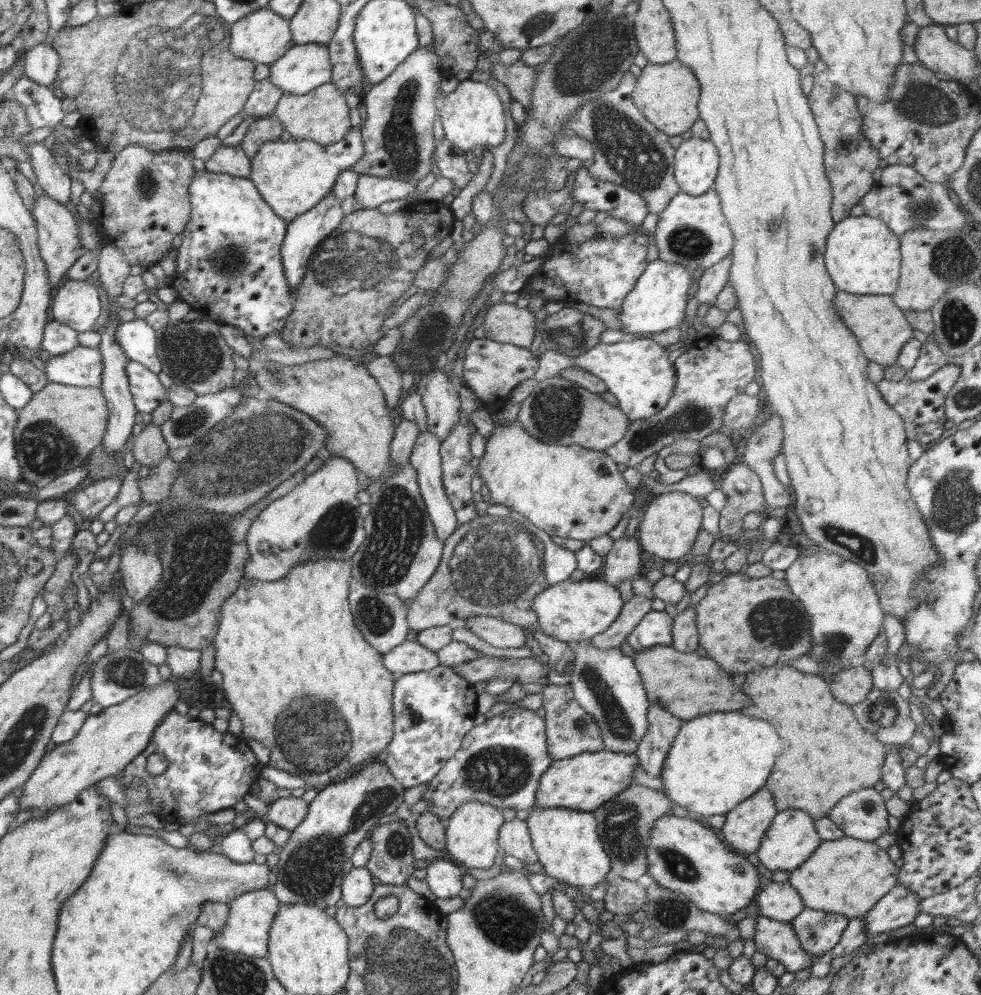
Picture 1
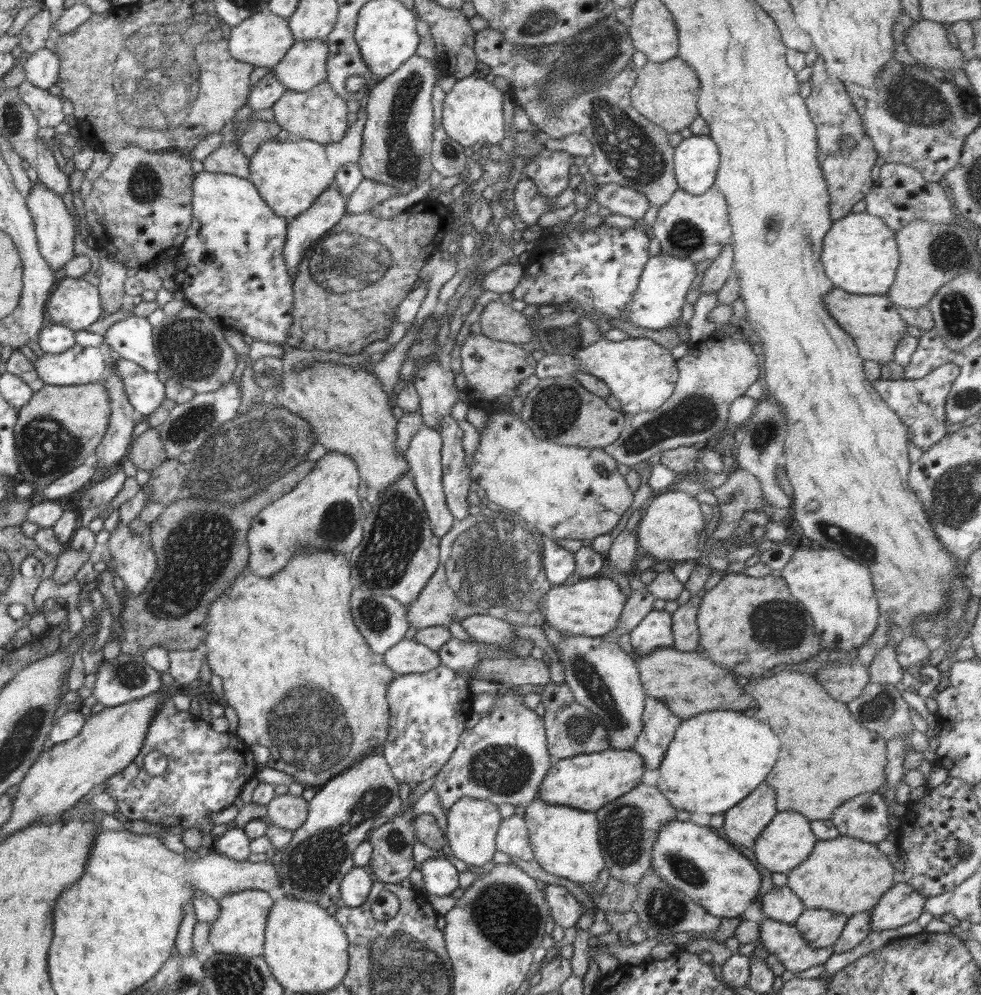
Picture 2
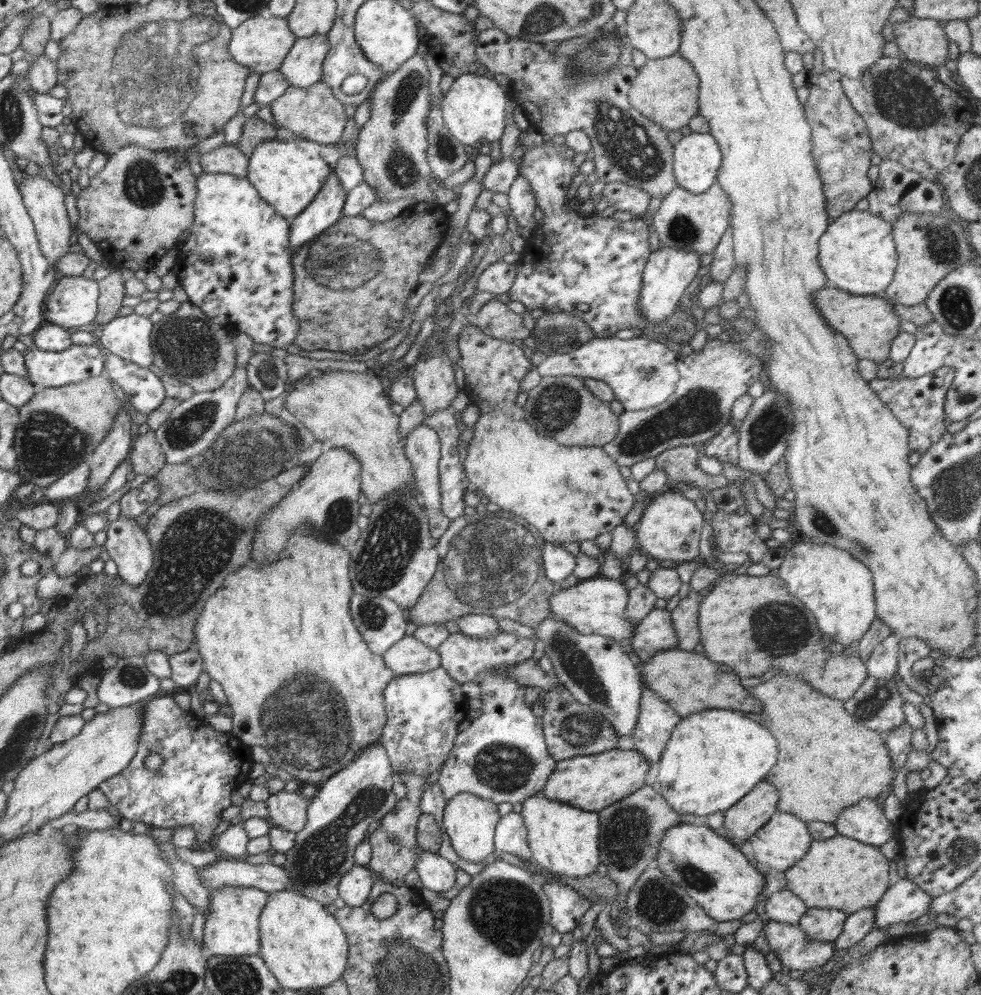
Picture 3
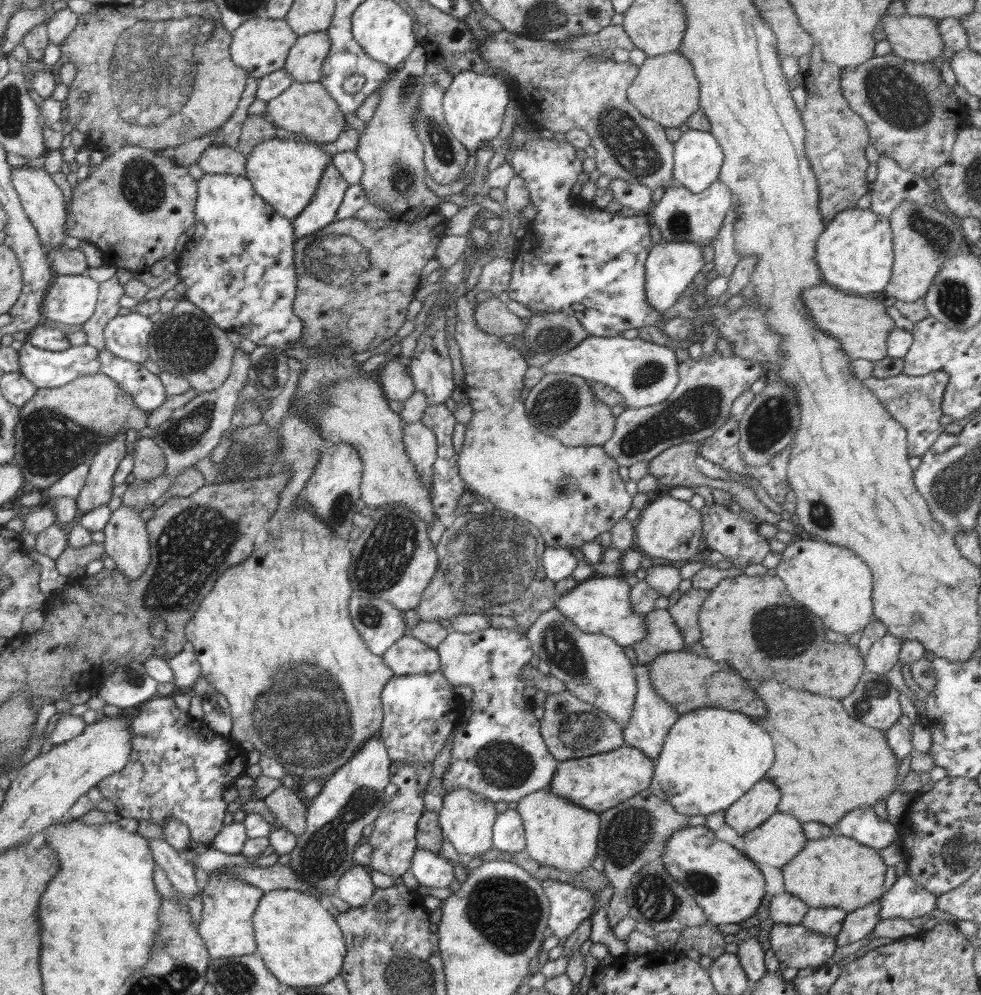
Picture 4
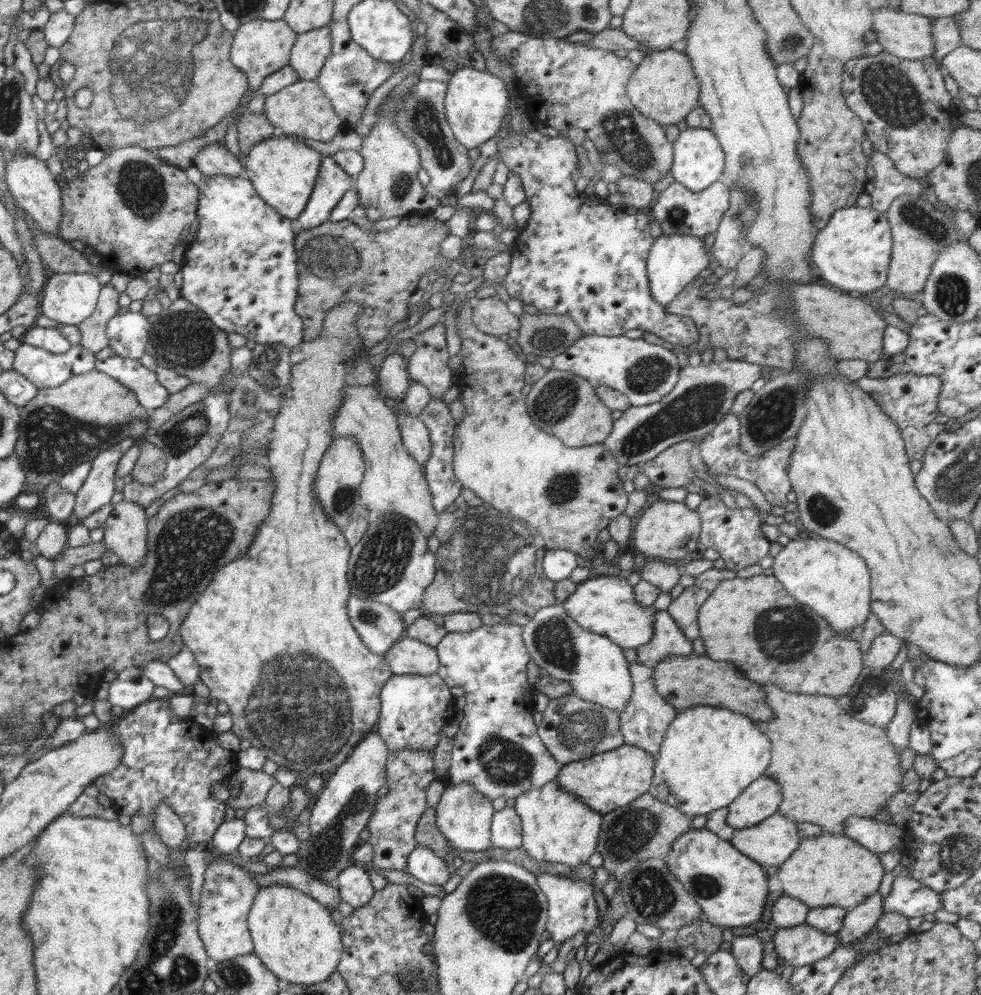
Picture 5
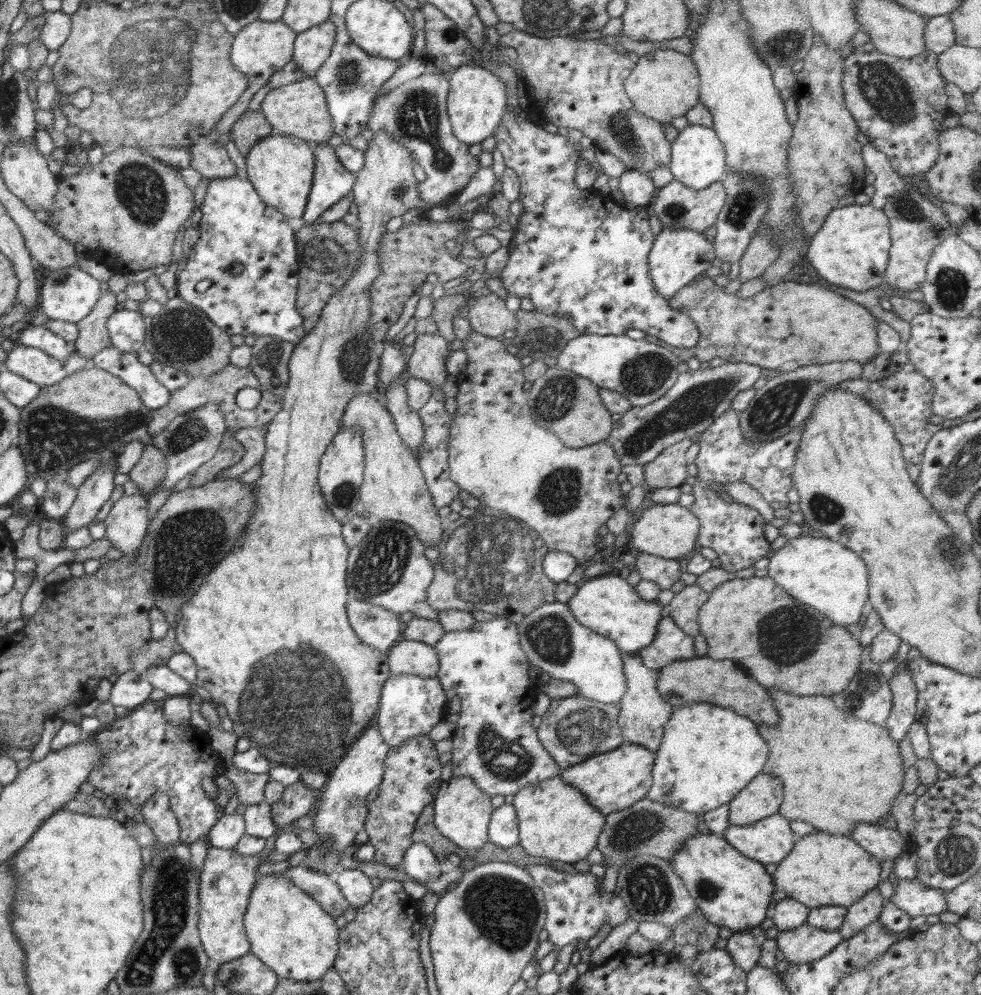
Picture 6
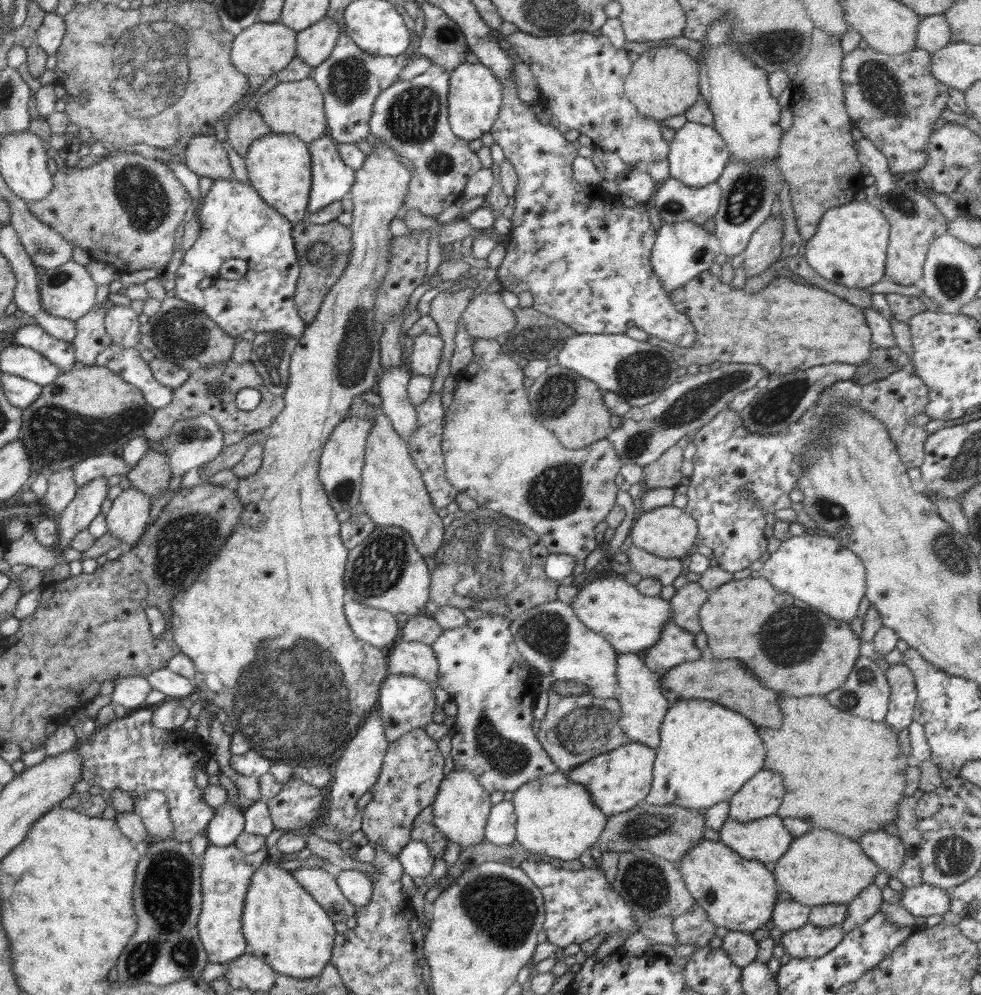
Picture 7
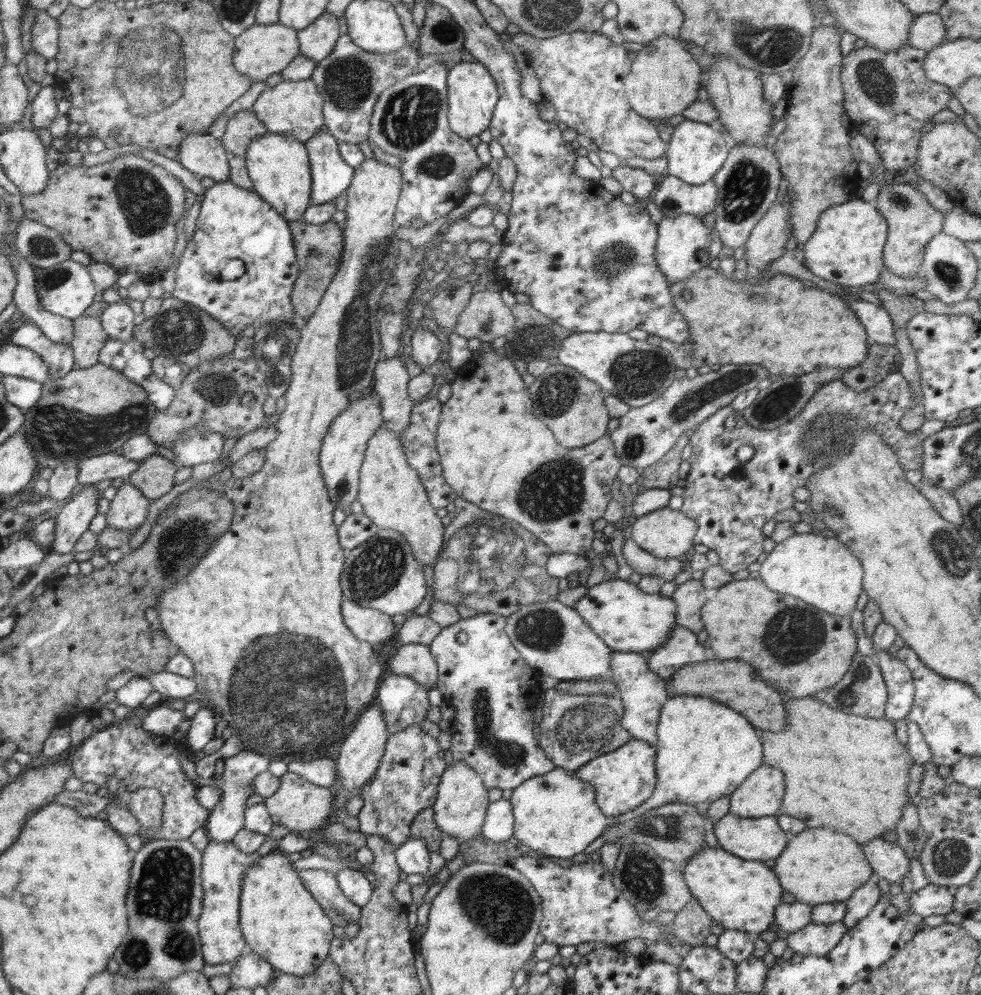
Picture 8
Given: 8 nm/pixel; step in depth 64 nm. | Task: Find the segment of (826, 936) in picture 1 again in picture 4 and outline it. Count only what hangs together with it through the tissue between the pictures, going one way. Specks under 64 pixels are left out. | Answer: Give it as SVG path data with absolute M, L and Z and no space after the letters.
M808 907L801 925L820 936L836 937L842 928L847 912L834 907Z

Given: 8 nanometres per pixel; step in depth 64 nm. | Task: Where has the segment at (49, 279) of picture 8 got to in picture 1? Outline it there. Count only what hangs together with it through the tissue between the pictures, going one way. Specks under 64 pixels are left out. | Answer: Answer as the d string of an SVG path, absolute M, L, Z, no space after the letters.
M66 278L63 286L54 291L50 318L78 332L93 330L102 314L102 302L96 286L82 280Z

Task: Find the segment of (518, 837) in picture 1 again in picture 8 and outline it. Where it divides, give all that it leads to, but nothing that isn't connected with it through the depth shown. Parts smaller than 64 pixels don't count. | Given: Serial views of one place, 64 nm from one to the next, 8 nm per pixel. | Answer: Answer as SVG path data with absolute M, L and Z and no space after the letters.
M500 798L490 802L481 834L492 842L506 842L514 834L514 815L508 799Z

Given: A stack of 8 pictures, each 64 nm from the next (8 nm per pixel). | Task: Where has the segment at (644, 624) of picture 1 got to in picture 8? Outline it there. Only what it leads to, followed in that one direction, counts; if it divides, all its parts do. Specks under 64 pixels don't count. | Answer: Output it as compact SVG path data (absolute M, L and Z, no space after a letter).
M676 625L670 630L666 641L652 650L652 656L649 657L648 669L667 682L676 672L672 668L680 668L690 662L702 662L704 648L696 642L696 634Z

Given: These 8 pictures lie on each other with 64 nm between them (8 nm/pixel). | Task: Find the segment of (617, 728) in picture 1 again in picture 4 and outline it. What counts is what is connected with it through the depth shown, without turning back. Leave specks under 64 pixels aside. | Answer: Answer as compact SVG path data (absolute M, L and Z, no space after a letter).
M555 608L542 614L536 623L526 630L526 636L530 640L533 653L540 657L540 661L546 661L550 667L550 675L558 678L564 684L566 691L577 696L582 702L592 704L598 710L608 714L620 726L621 731L628 726L634 712L637 681L635 667L630 663L630 657L626 656L622 647L615 644L608 636L580 631Z

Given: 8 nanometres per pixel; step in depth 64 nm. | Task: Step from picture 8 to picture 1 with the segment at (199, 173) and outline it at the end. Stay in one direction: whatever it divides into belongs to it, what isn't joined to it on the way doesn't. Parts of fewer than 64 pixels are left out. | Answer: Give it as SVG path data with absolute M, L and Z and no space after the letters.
M222 145L215 154L205 160L205 171L250 179L251 160L245 156L240 145L236 147Z

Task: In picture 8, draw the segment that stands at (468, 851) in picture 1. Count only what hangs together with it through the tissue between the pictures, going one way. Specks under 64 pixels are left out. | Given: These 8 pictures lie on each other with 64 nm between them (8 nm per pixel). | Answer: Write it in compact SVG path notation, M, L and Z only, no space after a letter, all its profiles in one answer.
M450 759L440 778L436 800L431 806L434 810L436 826L446 836L452 836L460 843L472 840L481 834L488 804L490 804L488 790L478 773L474 772L470 766Z

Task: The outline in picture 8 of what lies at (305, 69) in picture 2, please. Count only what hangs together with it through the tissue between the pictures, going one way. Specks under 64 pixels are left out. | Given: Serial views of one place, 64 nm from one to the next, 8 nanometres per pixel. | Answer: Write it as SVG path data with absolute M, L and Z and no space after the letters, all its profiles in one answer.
M326 10L310 26L299 30L297 36L300 54L312 62L322 62L340 36L340 25L336 16Z

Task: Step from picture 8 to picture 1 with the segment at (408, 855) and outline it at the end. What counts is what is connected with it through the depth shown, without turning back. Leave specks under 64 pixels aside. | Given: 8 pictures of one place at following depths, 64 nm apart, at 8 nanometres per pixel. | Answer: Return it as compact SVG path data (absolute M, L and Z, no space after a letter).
M434 859L428 866L425 877L430 890L438 899L456 898L462 890L463 871L444 859Z

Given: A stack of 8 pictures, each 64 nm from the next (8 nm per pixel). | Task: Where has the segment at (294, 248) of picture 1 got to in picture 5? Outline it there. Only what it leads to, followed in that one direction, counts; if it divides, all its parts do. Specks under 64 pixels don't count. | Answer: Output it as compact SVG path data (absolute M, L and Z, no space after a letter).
M323 155L323 162L313 188L312 195L298 216L300 231L312 230L330 219L330 214L337 208L338 202L354 185L331 157Z

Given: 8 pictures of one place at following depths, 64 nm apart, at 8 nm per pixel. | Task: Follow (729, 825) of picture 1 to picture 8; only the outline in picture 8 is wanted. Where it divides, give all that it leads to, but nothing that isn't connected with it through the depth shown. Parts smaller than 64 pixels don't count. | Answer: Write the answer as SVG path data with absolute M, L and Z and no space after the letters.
M762 764L732 792L729 812L740 818L778 815L784 794L782 770Z

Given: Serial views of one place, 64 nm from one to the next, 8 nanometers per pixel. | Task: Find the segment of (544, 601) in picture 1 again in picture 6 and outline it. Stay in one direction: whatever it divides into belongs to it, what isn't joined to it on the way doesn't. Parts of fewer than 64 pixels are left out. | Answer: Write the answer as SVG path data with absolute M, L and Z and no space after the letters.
M598 575L589 579L577 587L567 604L579 624L612 640L624 655L640 651L654 641L658 622L666 611L658 600L642 600L634 587L618 575Z

